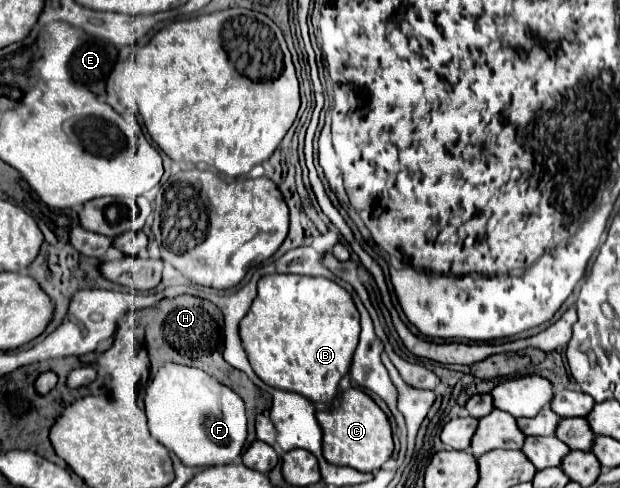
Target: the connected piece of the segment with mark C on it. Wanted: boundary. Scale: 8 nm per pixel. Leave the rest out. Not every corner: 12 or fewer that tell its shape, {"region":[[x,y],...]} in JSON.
{"region":[[363,390],[317,412],[323,456],[359,472],[393,452],[389,420]]}

